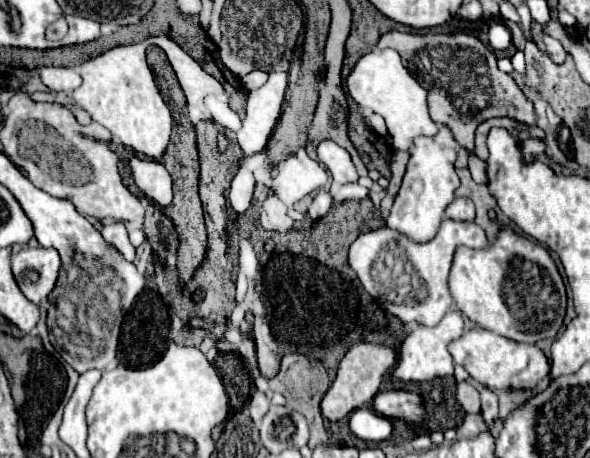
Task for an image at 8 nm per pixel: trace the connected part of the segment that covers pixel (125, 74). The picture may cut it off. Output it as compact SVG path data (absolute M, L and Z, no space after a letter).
M148 39L144 43L120 45L82 63L82 85L74 91L74 99L78 107L90 113L92 121L110 129L122 145L134 149L136 153L144 153L146 157L160 159L168 147L174 119L170 109L164 107L152 79L152 71L146 63L148 47Z

